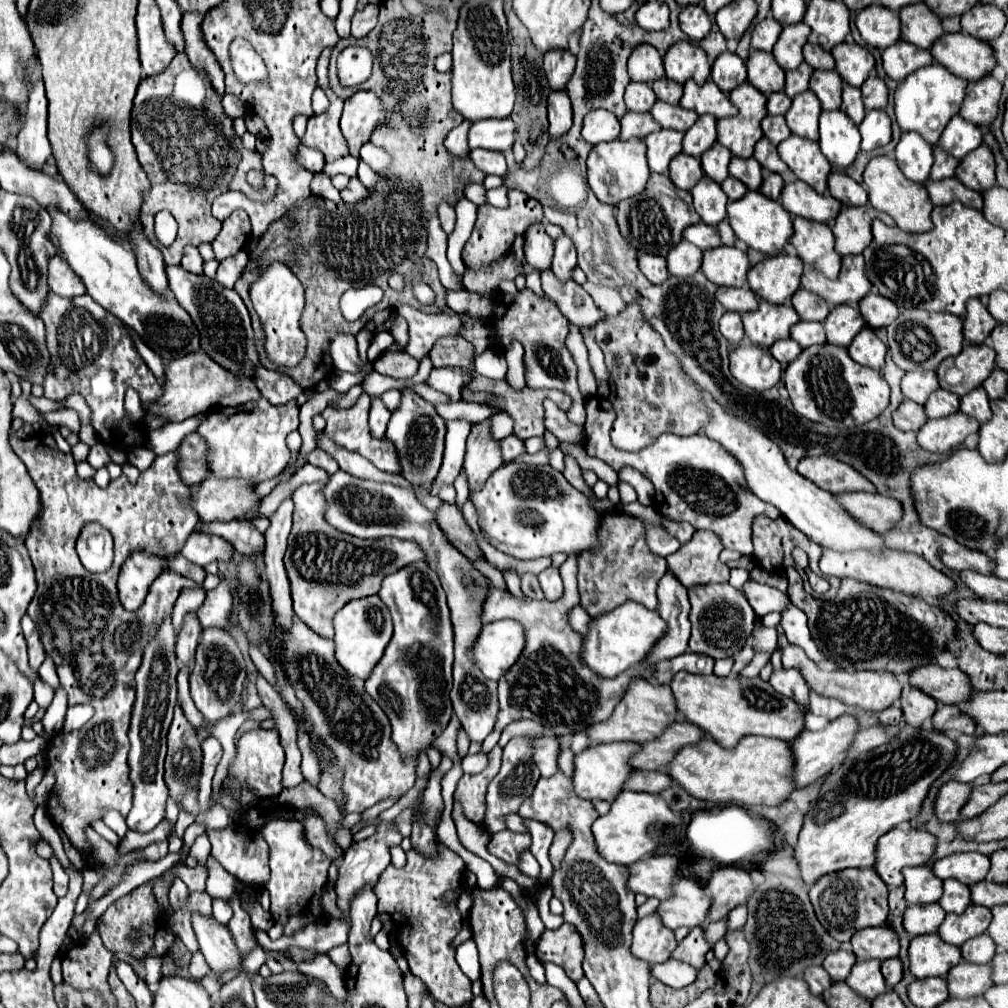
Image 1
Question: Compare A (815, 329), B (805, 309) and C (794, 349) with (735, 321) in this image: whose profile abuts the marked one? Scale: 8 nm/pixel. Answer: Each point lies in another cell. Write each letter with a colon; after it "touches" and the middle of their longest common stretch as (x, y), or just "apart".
A: apart
B: apart
C: apart

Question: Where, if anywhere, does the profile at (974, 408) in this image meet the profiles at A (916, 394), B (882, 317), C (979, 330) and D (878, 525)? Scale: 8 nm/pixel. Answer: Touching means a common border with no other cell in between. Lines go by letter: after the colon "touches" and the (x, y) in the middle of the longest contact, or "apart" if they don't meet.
A: apart
B: apart
C: apart
D: apart

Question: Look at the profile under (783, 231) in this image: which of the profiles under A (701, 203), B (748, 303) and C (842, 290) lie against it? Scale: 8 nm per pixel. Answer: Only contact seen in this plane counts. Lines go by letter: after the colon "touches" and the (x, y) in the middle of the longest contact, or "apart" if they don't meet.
A: touches (726, 209)
B: apart
C: apart

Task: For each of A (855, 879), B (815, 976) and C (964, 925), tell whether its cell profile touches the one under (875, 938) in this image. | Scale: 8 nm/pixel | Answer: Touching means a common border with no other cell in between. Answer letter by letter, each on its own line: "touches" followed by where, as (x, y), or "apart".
A: touches (864, 928)
B: apart
C: apart

